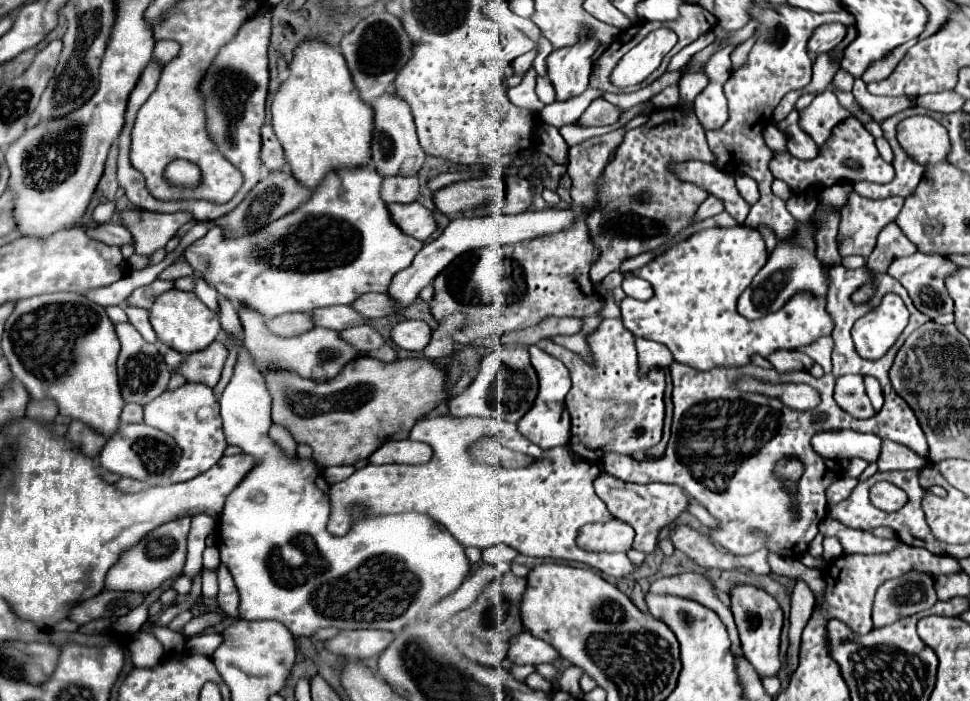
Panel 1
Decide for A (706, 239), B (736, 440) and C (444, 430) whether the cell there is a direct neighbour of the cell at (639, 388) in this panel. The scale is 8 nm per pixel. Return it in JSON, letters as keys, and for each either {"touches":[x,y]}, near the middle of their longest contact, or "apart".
{"A":{"touches":[627,328]},"B":{"touches":[621,452]},"C":{"touches":[580,454]}}

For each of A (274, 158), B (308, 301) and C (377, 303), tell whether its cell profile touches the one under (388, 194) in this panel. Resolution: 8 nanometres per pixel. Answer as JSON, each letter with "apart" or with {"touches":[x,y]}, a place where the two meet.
{"A":"apart","B":{"touches":[380,192]},"C":"apart"}

